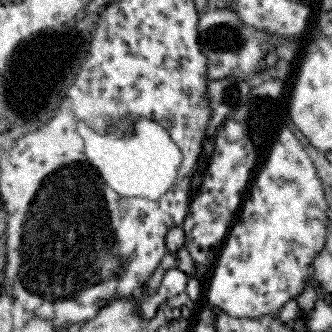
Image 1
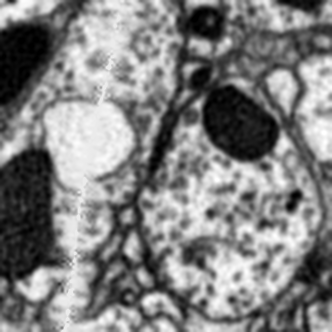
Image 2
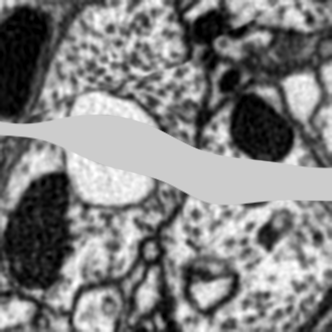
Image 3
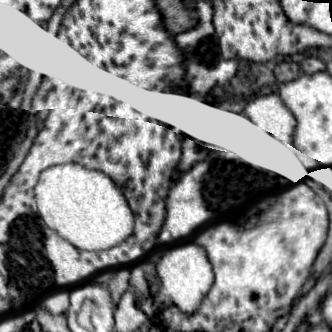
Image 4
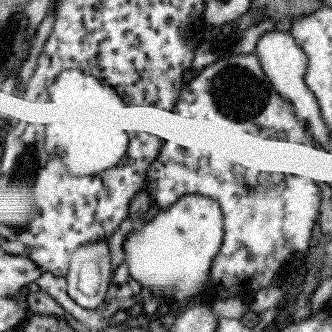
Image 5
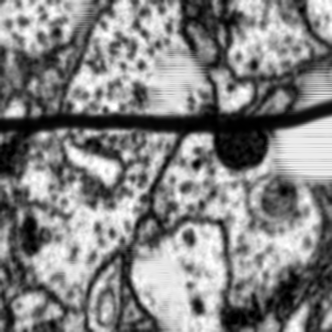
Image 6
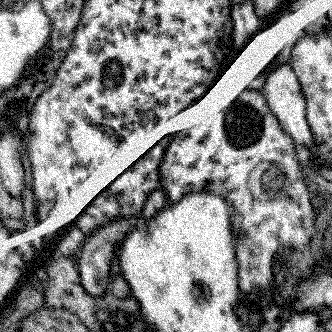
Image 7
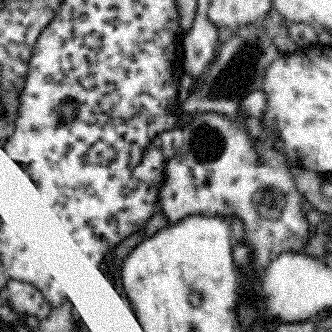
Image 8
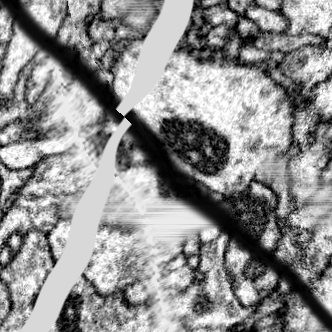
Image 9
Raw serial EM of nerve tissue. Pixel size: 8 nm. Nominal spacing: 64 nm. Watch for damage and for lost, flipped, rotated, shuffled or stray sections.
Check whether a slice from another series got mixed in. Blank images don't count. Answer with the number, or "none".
9

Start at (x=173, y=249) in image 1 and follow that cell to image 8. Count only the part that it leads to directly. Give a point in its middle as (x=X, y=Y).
(x=159, y=222)

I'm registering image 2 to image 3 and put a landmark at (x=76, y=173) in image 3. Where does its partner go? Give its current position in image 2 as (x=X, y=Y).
(x=56, y=150)

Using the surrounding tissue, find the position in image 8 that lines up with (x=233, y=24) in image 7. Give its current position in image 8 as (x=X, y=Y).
(x=181, y=45)

